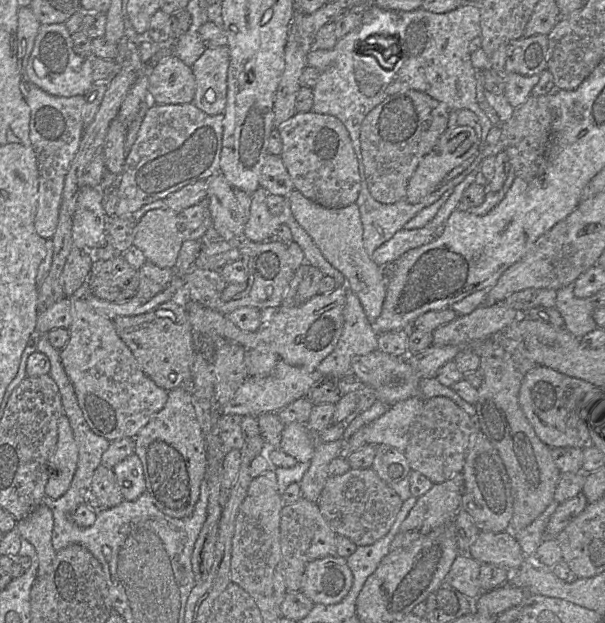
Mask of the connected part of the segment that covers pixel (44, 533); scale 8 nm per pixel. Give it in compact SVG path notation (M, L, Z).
M40 504L25 518L17 521L16 526L21 537L35 547L39 559L38 576L42 576L57 552L52 545L52 511L45 504Z

